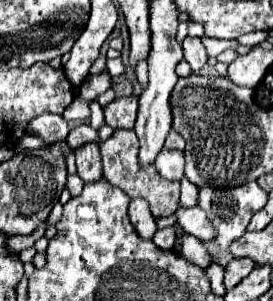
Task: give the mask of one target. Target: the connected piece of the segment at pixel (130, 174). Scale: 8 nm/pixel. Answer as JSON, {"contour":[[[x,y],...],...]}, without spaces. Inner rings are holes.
{"contour":[[[116,130],[112,138],[100,144],[100,154],[102,154],[102,164],[104,164],[104,178],[108,184],[120,188],[126,192],[130,198],[144,198],[150,204],[150,212],[154,218],[164,218],[172,216],[178,208],[178,198],[180,198],[180,182],[170,182],[162,178],[154,166],[142,168],[138,162],[138,138],[132,130]]]}

